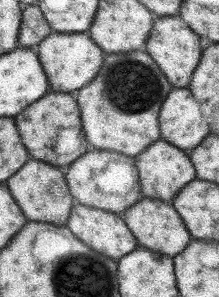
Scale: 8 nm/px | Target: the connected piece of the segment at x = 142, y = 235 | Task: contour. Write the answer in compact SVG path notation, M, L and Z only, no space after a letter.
M141 196L137 203L131 205L121 214L121 219L133 234L138 247L169 256L170 258L181 253L192 239L189 231L185 228L179 215L173 211L173 208L169 207L167 203L156 199Z

